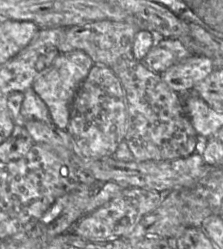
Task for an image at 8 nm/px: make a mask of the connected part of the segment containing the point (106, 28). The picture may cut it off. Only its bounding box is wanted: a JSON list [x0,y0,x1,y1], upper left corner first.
[59,20,198,161]

